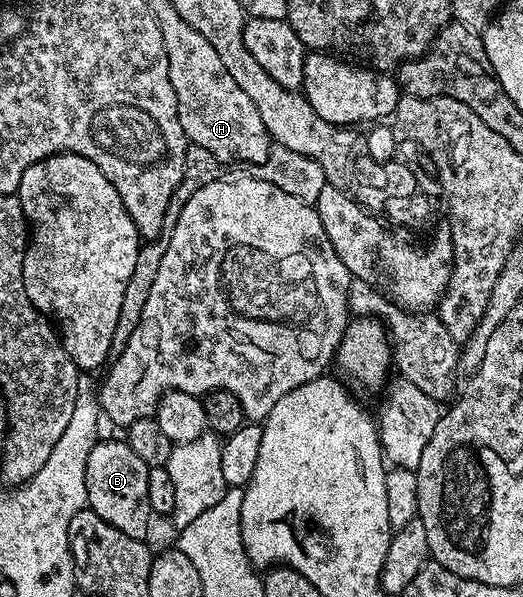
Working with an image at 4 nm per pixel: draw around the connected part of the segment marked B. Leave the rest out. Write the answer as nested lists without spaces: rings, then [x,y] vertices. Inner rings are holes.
[[[100,440],[89,452],[89,460],[85,464],[85,492],[87,506],[101,520],[113,524],[125,536],[146,539],[147,525],[153,519],[153,511],[149,504],[149,468],[141,455],[133,449],[127,440],[106,442]]]

